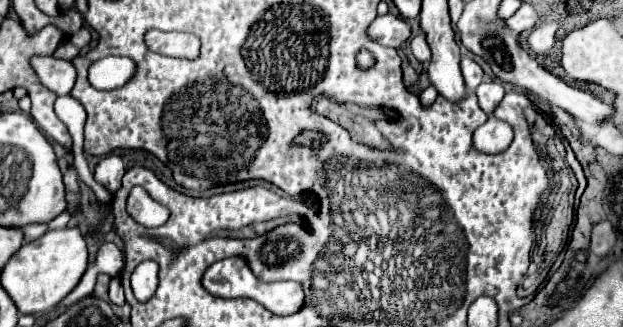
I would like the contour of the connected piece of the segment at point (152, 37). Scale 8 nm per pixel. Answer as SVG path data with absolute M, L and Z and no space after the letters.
M149 31L145 35L145 43L155 53L187 59L195 59L201 46L200 40L195 35L163 33L163 31Z

